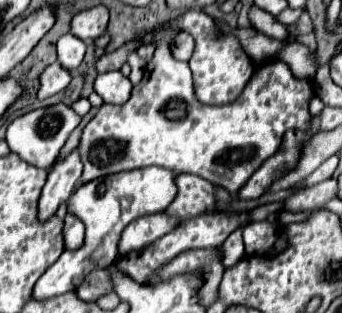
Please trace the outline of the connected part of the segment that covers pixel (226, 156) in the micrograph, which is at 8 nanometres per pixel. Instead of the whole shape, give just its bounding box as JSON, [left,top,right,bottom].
[78,46,314,194]

